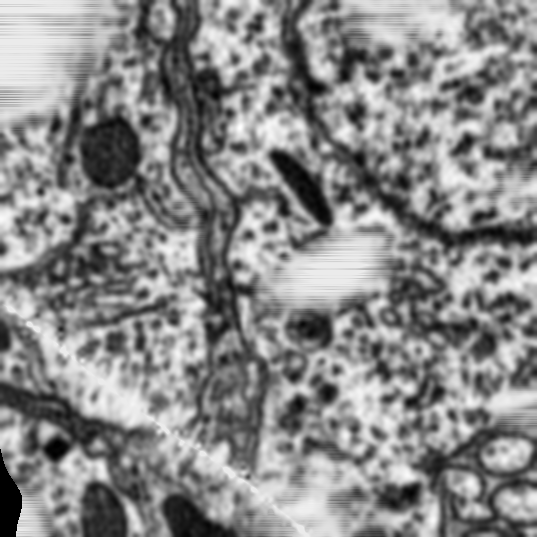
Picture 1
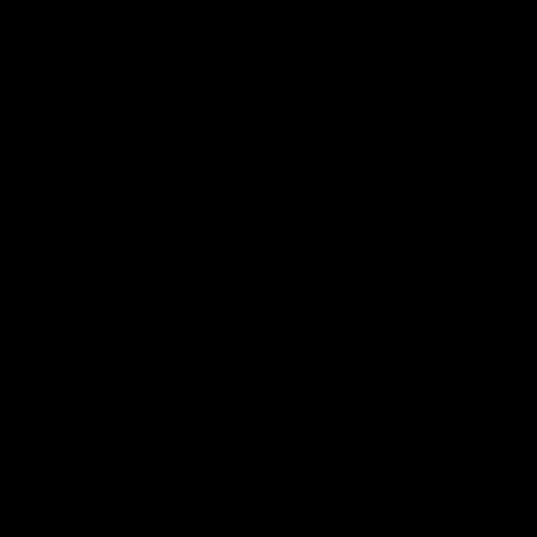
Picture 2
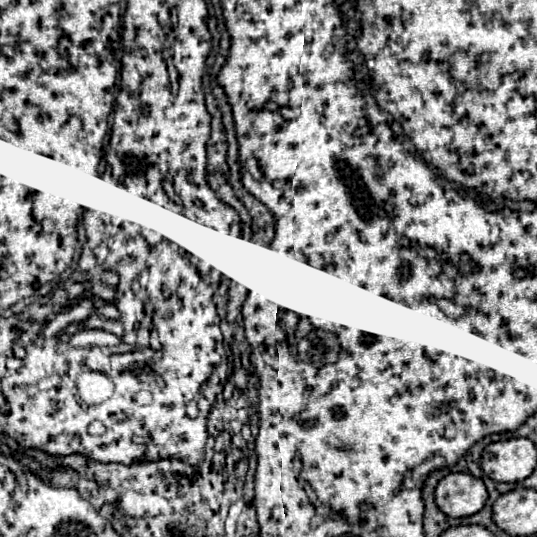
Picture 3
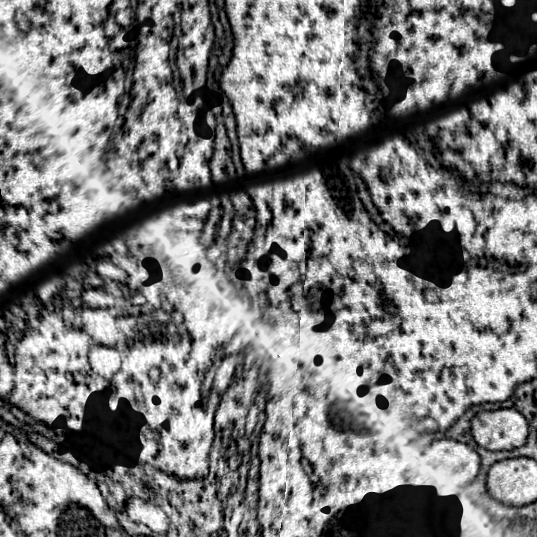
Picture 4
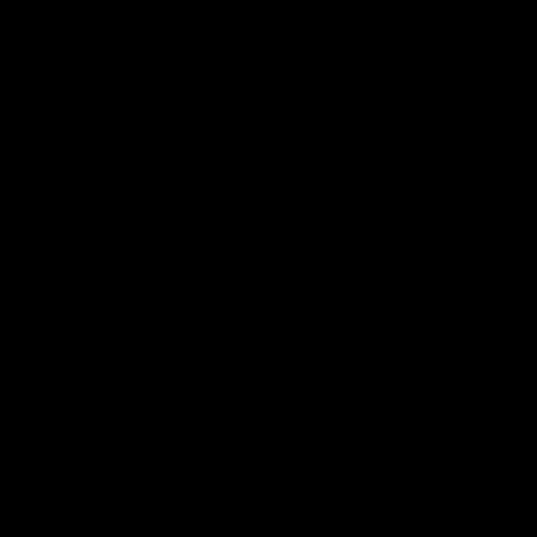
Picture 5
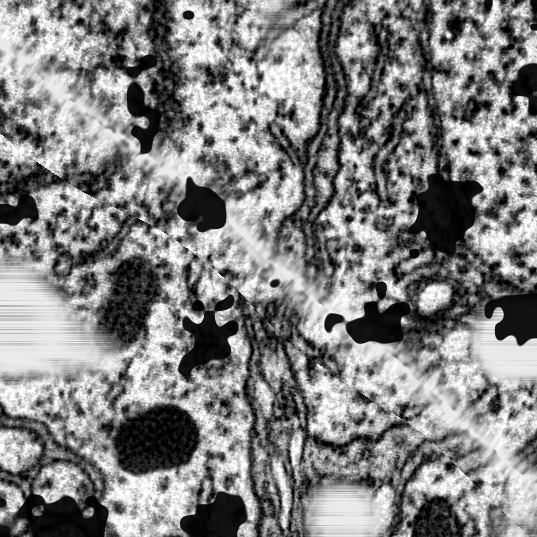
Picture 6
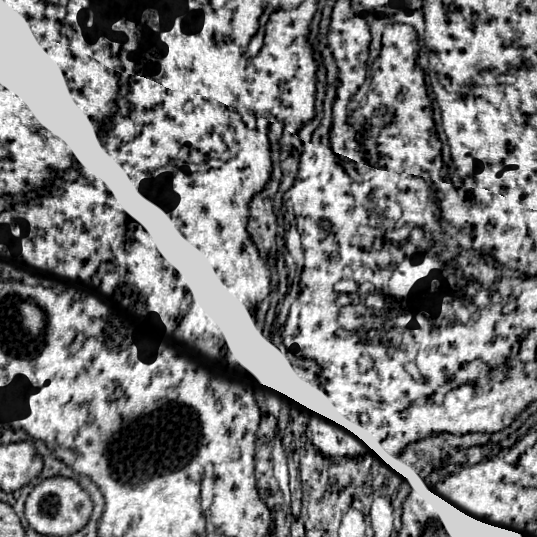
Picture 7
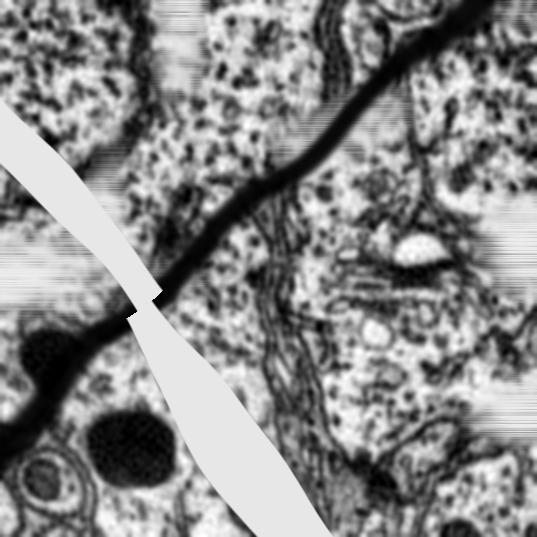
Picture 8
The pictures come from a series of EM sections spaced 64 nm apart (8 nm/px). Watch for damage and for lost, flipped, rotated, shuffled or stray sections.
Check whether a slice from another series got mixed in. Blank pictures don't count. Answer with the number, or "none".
none

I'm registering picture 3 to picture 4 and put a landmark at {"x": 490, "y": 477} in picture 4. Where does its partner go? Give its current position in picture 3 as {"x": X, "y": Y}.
{"x": 492, "y": 509}

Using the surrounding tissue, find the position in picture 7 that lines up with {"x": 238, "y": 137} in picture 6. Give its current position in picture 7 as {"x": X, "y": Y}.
{"x": 208, "y": 121}

